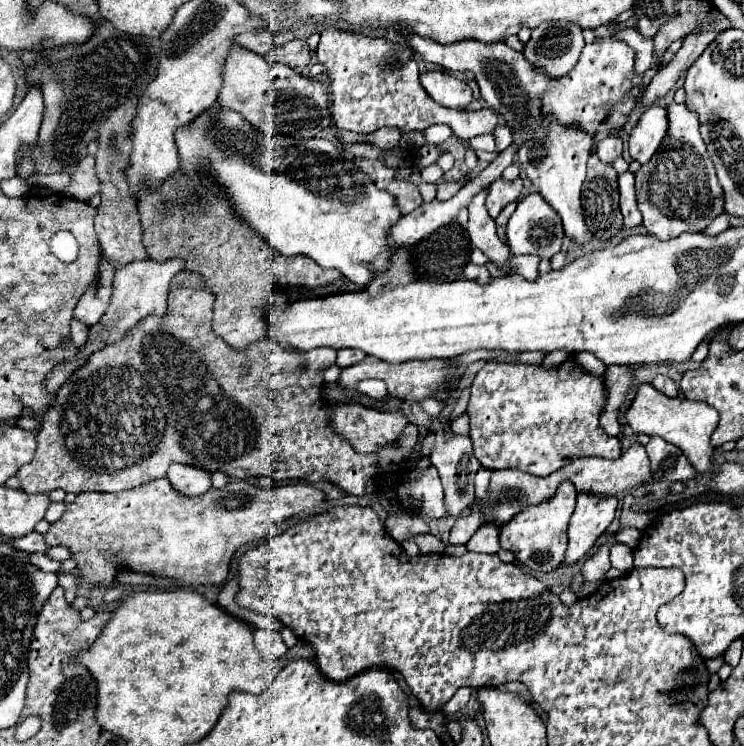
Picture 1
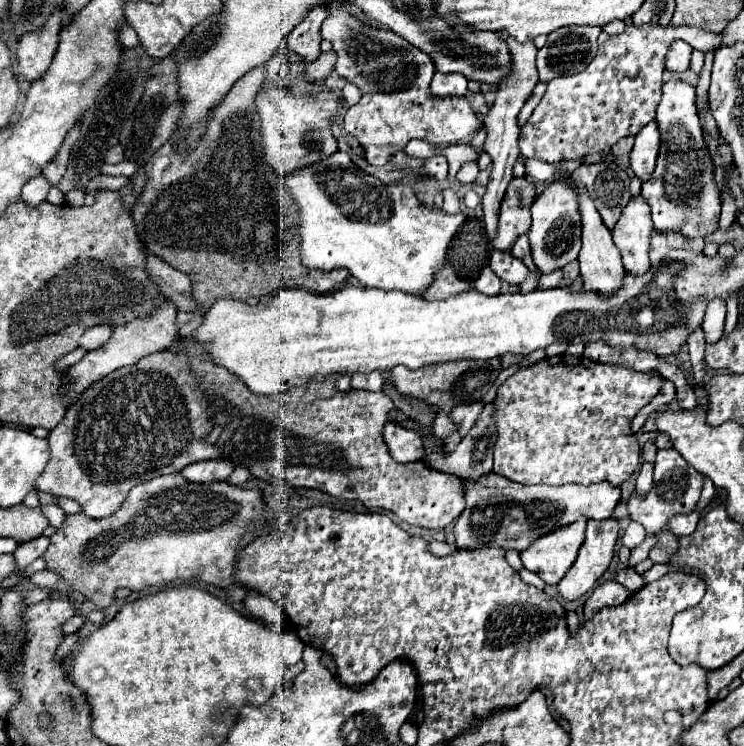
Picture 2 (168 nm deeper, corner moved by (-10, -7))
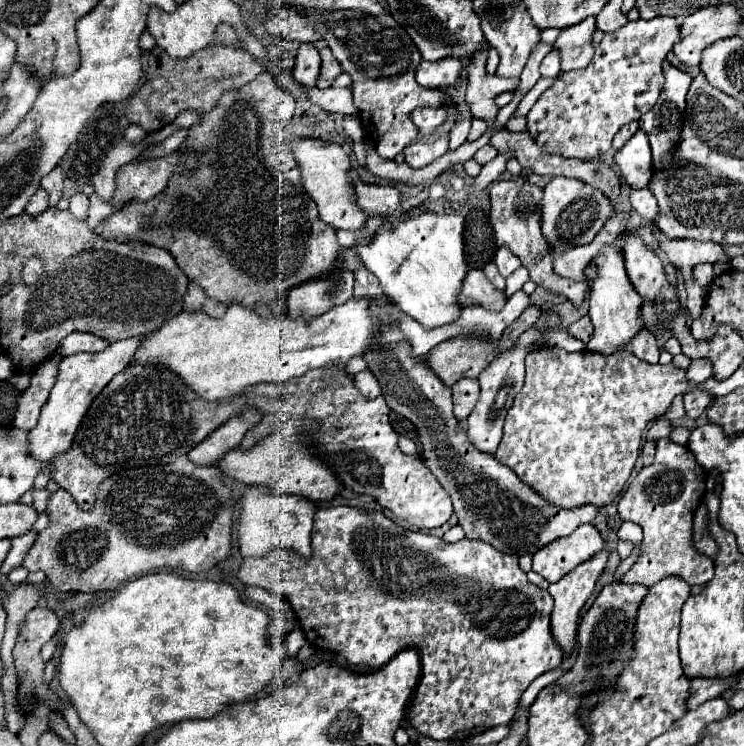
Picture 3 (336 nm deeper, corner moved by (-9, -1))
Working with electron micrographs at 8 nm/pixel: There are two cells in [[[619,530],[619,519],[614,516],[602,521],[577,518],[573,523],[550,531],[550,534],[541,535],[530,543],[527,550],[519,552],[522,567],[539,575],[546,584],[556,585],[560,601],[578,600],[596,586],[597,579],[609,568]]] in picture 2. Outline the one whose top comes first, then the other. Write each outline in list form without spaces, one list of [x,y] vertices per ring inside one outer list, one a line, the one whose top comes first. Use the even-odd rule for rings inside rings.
[[[612,516],[609,519],[602,519],[597,521],[595,519],[588,519],[585,528],[585,540],[583,540],[582,547],[579,548],[577,560],[573,566],[563,576],[563,579],[557,584],[558,593],[560,593],[560,601],[575,601],[580,599],[582,595],[592,590],[596,586],[596,581],[602,577],[609,568],[613,556],[615,544],[618,540],[620,522],[619,519]]]
[[[577,518],[550,534],[541,535],[519,552],[522,567],[539,575],[546,584],[557,585],[573,566],[585,540],[587,518]]]

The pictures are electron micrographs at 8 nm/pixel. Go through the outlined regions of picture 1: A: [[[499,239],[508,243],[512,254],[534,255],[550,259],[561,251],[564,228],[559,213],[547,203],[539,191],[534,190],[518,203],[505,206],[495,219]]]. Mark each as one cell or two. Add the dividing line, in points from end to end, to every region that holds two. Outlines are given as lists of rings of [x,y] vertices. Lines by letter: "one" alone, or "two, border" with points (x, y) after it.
A: two, border (517, 203), (506, 223), (505, 232), (508, 242)

